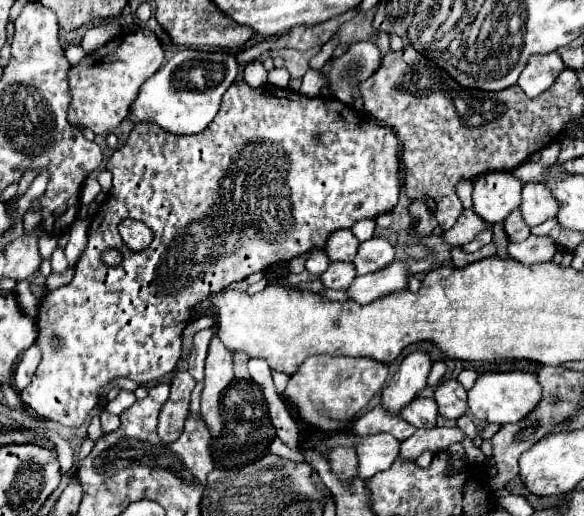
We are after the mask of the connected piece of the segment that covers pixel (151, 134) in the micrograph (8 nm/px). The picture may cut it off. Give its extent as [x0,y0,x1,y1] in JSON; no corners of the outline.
[19,81,399,427]

